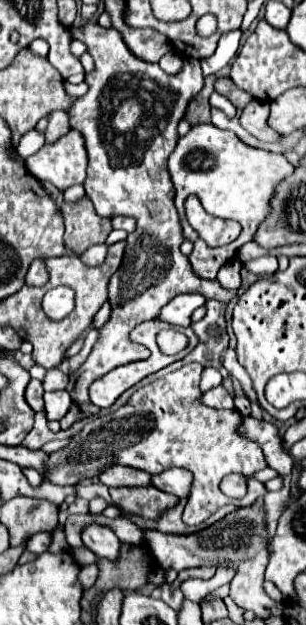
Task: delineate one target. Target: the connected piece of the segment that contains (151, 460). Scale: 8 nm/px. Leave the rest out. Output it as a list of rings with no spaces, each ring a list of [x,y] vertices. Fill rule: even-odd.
[[[199,363],[183,365],[175,373],[167,375],[163,379],[157,379],[149,385],[139,387],[131,395],[131,399],[123,407],[119,407],[117,411],[107,413],[107,415],[99,415],[99,417],[87,421],[85,427],[77,435],[71,437],[67,447],[49,453],[49,471],[43,473],[43,479],[51,481],[55,485],[77,485],[79,481],[91,479],[91,477],[99,475],[101,471],[105,471],[113,465],[125,465],[125,467],[141,469],[141,471],[147,471],[151,475],[157,475],[157,473],[161,473],[165,469],[171,469],[171,467],[183,467],[183,469],[193,471],[193,475],[195,475],[191,495],[189,495],[187,505],[185,505],[183,523],[199,525],[199,523],[207,521],[219,507],[223,507],[227,503],[233,503],[237,507],[253,505],[259,497],[263,497],[267,493],[263,483],[253,479],[253,473],[267,467],[265,455],[263,455],[263,451],[257,443],[231,443],[231,411],[207,409],[197,401],[197,397],[201,397],[199,381],[201,381],[201,371],[203,369],[205,367],[199,365]],[[229,473],[241,473],[243,477],[247,477],[247,495],[243,499],[231,499],[231,497],[221,493],[219,483]]]

